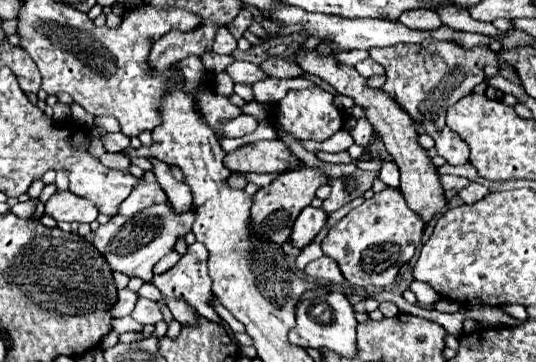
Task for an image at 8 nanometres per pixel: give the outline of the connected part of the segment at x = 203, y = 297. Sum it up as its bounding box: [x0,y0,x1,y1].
[154,243,226,327]

